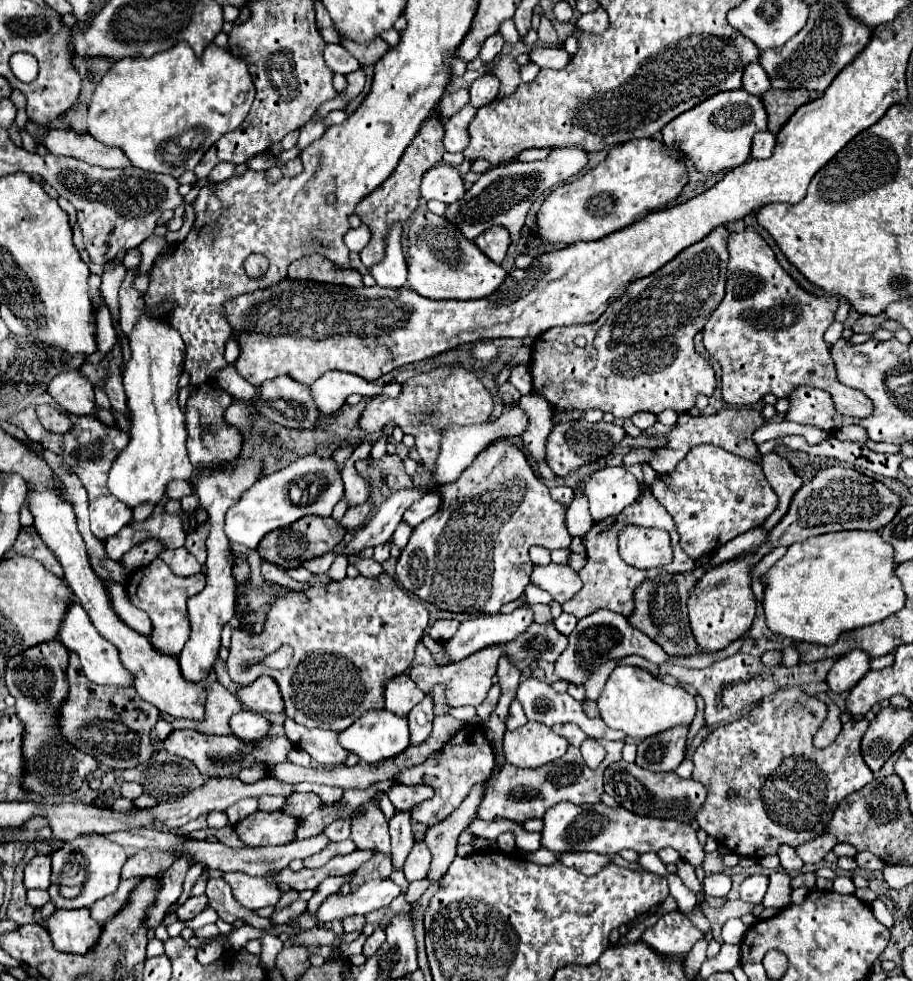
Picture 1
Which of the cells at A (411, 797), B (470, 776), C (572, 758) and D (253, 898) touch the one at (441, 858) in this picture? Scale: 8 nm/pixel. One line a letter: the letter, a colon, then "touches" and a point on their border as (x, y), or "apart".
A: apart
B: touches (457, 805)
C: touches (480, 801)
D: apart

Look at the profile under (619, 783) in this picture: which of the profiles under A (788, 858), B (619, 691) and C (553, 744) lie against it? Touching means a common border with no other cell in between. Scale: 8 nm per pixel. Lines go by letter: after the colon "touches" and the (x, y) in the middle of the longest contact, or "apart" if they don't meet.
A: apart
B: apart
C: apart

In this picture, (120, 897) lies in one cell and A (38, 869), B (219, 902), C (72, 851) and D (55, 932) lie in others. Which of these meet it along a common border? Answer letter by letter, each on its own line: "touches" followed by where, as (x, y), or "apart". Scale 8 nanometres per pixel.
A: apart
B: apart
C: touches (107, 895)
D: touches (92, 918)

